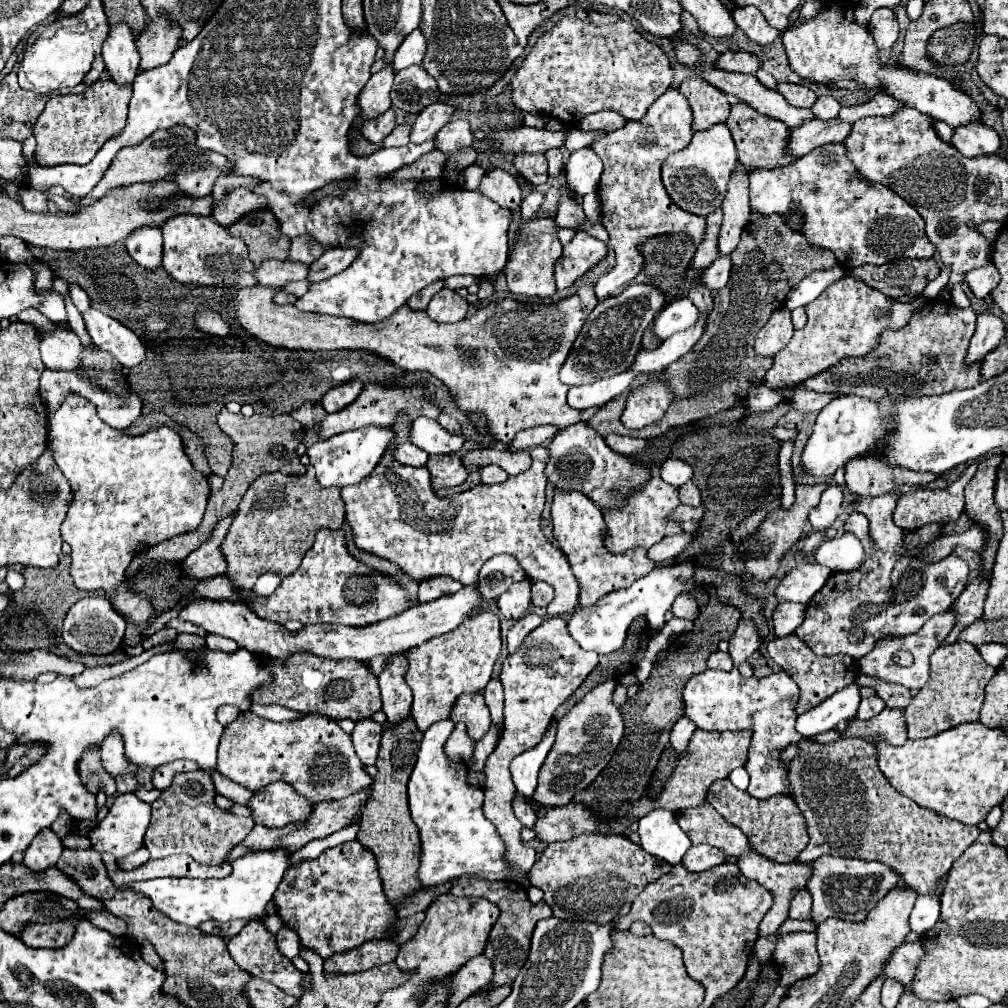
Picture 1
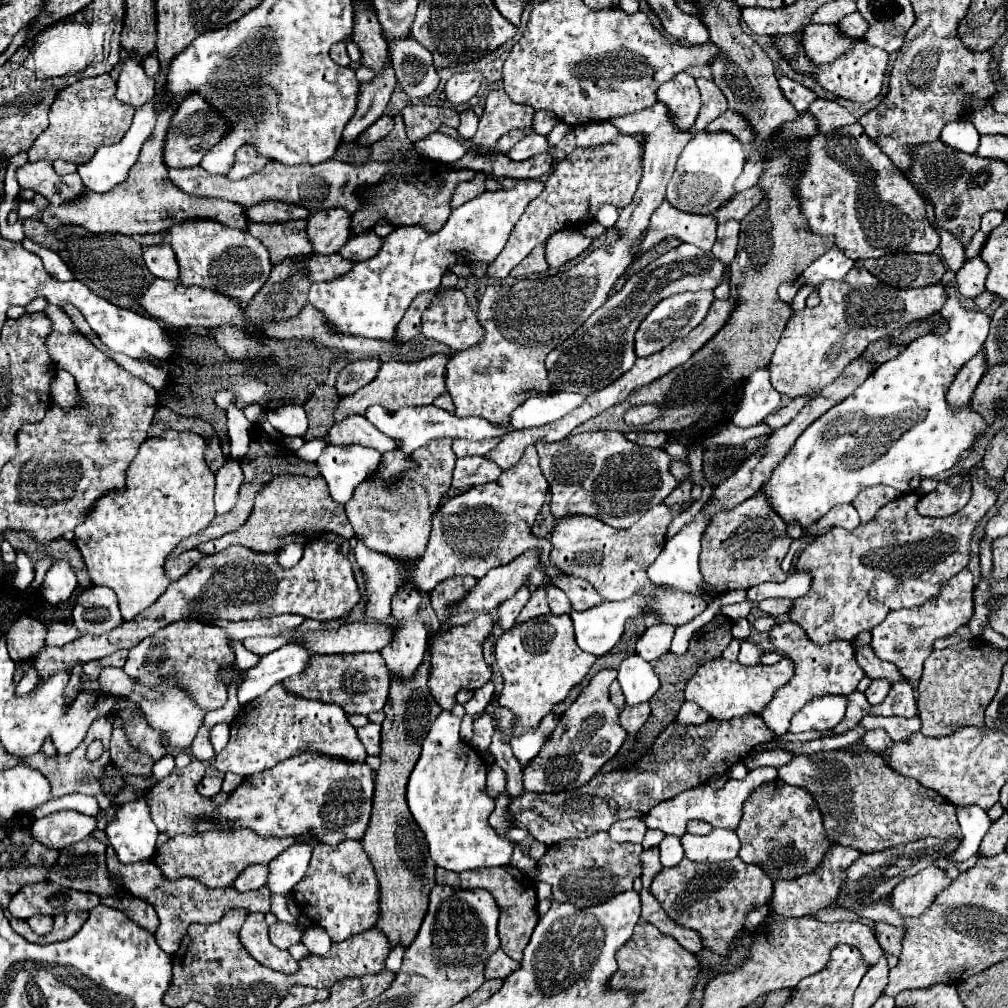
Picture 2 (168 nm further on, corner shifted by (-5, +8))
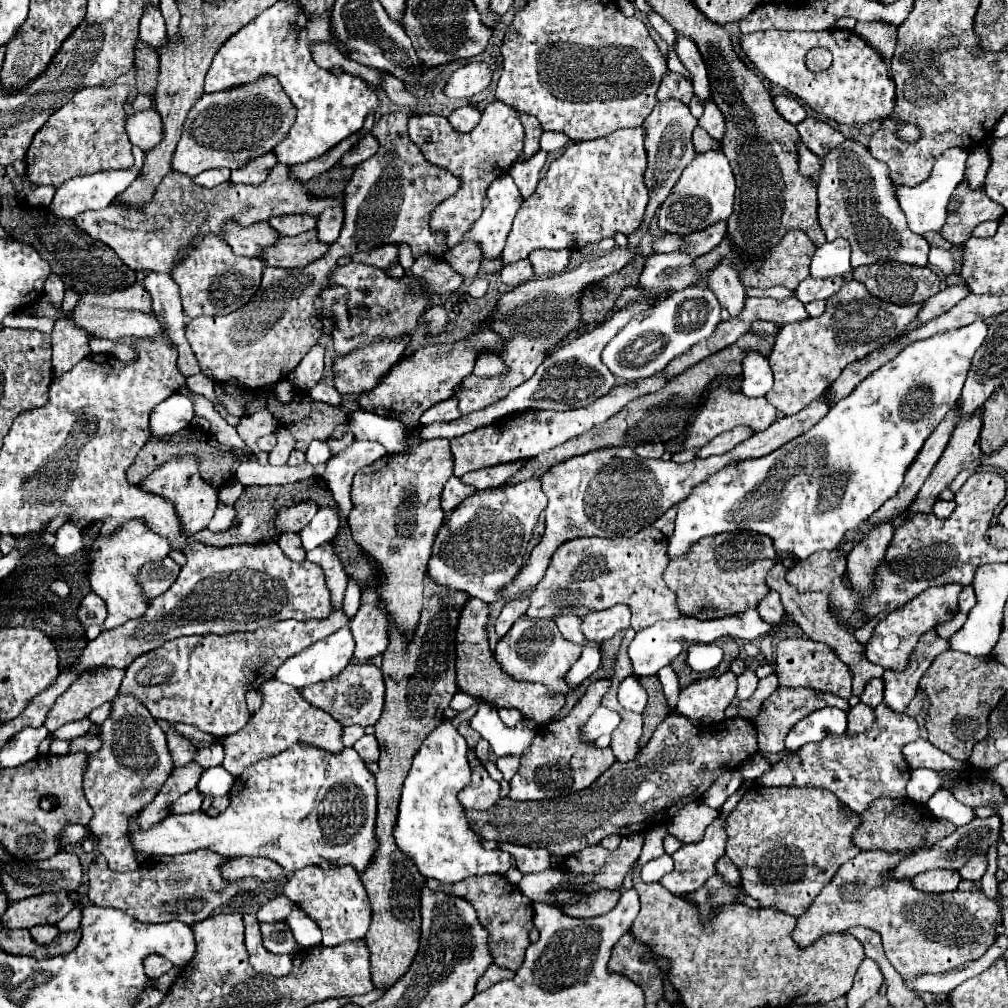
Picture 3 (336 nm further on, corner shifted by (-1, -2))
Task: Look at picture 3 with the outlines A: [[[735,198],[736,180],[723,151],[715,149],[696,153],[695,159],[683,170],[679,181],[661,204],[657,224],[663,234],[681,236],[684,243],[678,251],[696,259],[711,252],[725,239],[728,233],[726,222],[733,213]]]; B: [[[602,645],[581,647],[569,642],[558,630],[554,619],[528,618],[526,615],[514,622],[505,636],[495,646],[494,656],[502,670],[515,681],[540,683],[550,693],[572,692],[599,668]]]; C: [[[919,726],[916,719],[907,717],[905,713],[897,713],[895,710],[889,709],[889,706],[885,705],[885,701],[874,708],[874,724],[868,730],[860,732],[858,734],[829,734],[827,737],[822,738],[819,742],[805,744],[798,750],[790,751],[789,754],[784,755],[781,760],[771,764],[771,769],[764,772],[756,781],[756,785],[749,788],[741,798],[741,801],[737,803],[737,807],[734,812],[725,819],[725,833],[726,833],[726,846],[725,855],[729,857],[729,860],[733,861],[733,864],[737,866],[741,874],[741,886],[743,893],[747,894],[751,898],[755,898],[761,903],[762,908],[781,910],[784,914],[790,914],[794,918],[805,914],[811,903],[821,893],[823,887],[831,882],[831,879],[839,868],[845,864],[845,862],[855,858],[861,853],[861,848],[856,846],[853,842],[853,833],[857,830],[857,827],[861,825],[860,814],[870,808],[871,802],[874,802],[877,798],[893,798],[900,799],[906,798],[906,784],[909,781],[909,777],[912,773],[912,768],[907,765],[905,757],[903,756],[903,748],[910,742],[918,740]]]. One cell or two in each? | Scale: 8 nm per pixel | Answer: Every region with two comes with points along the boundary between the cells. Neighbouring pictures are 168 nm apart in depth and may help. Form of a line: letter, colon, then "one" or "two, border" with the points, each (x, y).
A: two, border (725, 222), (719, 221), (705, 229), (694, 230), (682, 237)
B: two, border (582, 647), (580, 655), (564, 674), (564, 678), (576, 686)
C: two, border (756, 784), (821, 787), (828, 789), (845, 806), (859, 815)

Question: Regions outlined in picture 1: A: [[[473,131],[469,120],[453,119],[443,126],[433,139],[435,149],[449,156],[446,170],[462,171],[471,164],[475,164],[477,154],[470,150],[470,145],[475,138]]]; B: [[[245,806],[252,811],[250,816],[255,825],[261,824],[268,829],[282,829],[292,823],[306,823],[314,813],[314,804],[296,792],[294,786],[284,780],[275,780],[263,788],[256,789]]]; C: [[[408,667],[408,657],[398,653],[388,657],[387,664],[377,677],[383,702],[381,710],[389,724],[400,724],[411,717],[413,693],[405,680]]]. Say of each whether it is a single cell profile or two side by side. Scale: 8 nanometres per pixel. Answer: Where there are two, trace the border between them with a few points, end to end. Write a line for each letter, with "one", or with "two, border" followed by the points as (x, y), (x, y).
A: one
B: one
C: one

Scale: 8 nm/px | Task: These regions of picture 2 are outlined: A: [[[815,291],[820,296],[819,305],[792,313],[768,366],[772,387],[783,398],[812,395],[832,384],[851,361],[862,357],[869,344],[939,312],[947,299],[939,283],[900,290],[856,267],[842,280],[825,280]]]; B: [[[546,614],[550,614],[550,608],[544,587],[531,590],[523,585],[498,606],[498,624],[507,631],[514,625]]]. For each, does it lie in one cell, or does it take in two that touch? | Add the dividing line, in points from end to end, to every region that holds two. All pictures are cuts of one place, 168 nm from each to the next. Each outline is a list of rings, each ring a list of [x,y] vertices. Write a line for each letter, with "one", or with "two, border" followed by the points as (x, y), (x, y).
A: one
B: two, border (531, 590), (524, 606), (516, 616), (515, 624)

